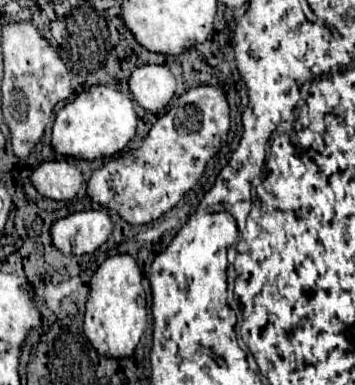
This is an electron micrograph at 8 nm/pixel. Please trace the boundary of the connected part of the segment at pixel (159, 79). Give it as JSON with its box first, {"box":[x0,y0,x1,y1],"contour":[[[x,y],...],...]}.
{"box":[129,66,175,114],"contour":[[[143,66],[131,74],[129,90],[139,106],[161,114],[175,94],[175,76],[167,66]]]}

